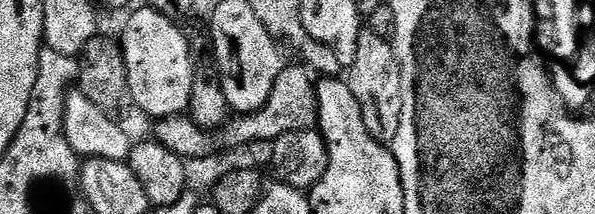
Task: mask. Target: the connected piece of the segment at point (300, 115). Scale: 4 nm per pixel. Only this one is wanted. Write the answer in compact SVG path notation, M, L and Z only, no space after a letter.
M285 65L278 80L274 80L274 92L261 110L252 114L229 117L223 127L224 142L228 146L244 146L247 142L271 144L278 136L295 130L311 130L320 121L320 97L316 94L317 79L304 66Z

